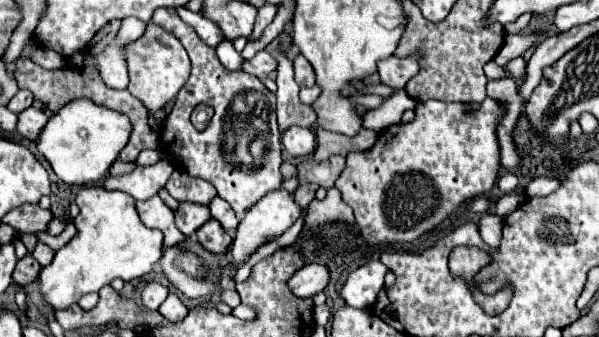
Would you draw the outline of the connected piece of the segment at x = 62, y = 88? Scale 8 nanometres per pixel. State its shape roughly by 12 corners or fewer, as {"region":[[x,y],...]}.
{"region":[[18,60],[16,82],[52,114],[76,98],[126,114],[122,162],[156,148],[148,110],[128,90],[104,84],[96,66],[44,70]]}

